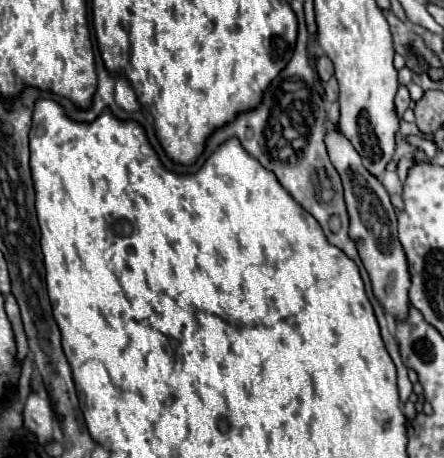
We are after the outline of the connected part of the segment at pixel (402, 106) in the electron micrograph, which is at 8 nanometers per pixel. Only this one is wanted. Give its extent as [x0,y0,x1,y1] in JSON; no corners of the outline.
[395,86,411,116]

